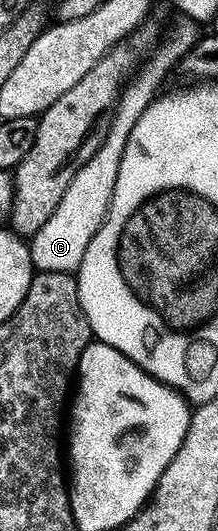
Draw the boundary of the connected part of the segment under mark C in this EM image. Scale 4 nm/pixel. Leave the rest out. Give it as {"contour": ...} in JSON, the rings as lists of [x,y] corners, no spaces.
{"contour":[[[181,19],[181,22],[170,31],[169,38],[154,51],[153,58],[146,65],[144,62],[140,69],[129,77],[112,111],[109,130],[99,151],[95,151],[95,155],[82,160],[79,171],[75,171],[75,179],[71,179],[67,191],[63,191],[63,199],[59,199],[59,207],[55,207],[51,219],[47,219],[47,223],[43,223],[43,227],[39,227],[39,231],[32,234],[28,242],[34,270],[43,273],[63,271],[76,274],[83,263],[83,255],[87,255],[87,243],[91,243],[91,239],[109,215],[111,199],[119,175],[119,163],[123,159],[127,139],[131,139],[131,127],[139,123],[139,115],[143,115],[143,111],[147,111],[149,104],[158,96],[157,88],[164,83],[169,68],[172,65],[176,66],[181,58],[197,44],[199,40],[197,29],[199,29],[198,22]]]}

